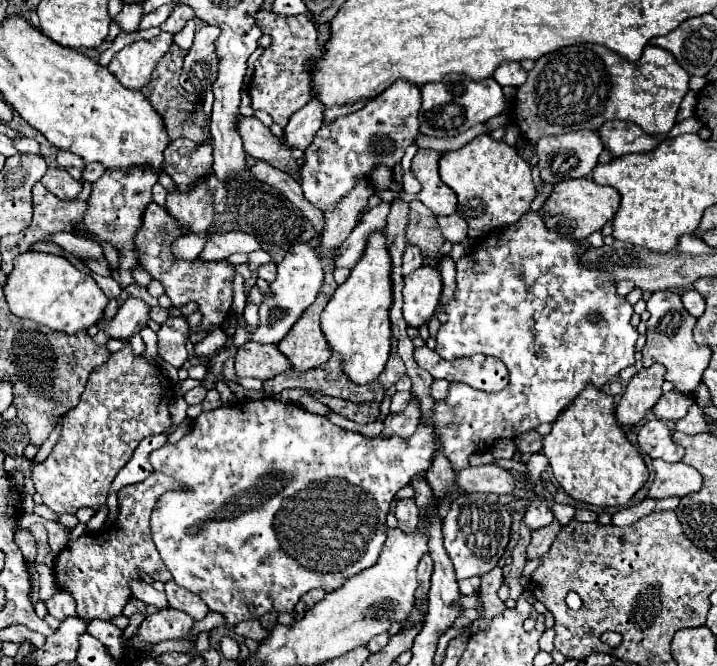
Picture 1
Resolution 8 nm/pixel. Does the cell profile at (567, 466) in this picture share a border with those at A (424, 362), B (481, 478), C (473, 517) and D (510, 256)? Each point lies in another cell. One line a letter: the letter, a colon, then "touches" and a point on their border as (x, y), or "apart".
A: apart
B: apart
C: apart
D: touches (575, 397)

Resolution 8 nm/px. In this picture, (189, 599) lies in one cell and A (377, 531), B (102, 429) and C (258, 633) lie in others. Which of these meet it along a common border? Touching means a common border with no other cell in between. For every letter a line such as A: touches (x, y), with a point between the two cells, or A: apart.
A: touches (192, 592)
B: apart
C: apart

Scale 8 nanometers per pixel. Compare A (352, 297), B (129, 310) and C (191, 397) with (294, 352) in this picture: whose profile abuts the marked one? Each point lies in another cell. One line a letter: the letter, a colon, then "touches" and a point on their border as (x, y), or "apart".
A: touches (321, 328)
B: apart
C: apart

